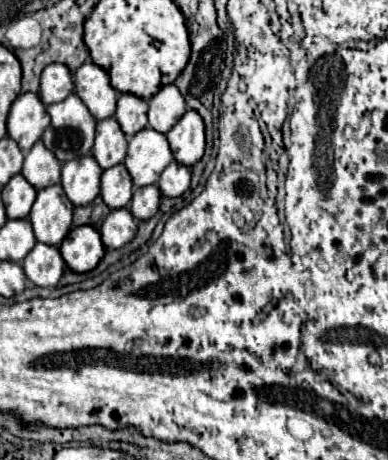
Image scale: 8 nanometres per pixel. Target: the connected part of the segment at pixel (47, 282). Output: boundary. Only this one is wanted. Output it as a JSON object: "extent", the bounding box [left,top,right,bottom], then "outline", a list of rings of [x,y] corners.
{"extent":[23,242,65,288],"outline":[[[37,242],[35,248],[25,256],[23,270],[33,284],[53,288],[65,272],[65,260],[61,258],[57,246],[45,246]]]}

